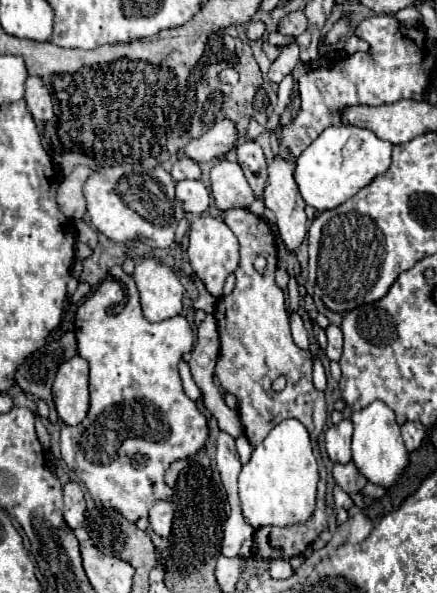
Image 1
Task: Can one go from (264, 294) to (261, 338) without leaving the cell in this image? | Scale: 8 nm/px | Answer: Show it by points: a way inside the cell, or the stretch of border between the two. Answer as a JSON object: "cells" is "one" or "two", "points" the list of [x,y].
{"cells":"one","points":[[258,316]]}

